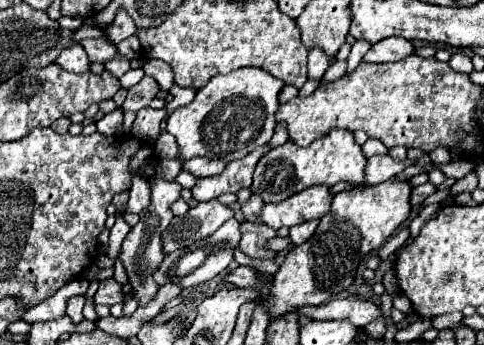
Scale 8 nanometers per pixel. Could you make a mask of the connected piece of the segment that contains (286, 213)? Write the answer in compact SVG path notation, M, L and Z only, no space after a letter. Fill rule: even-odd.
M309 187L281 201L279 205L267 203L261 211L261 217L263 217L263 223L267 223L273 229L293 227L327 215L331 201L333 201L333 195L329 187Z

